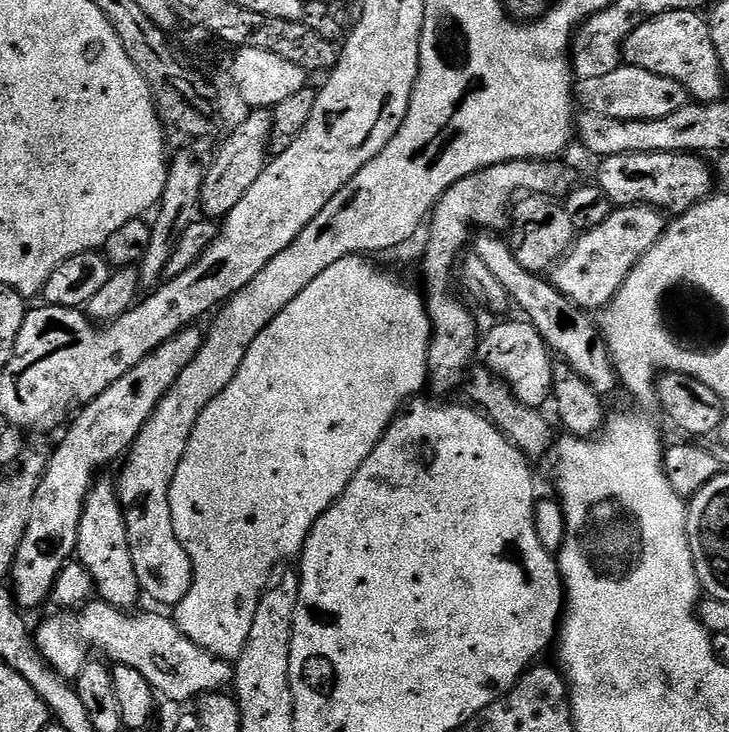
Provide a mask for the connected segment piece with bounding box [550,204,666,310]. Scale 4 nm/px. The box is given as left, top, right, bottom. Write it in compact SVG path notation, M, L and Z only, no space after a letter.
M646 204L613 207L612 213L593 228L583 229L573 245L552 265L550 281L585 310L603 309L615 296L630 270L660 241L666 227L665 213Z

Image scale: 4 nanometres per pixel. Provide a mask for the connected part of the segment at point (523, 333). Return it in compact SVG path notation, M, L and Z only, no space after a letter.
M527 318L519 319L504 320L501 324L494 325L485 336L483 333L478 352L481 357L484 355L483 363L496 373L499 379L506 381L521 402L532 408L543 409L544 403L552 400L554 356L531 321Z

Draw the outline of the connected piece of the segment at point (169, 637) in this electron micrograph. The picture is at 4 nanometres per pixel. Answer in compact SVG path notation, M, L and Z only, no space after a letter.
M99 598L89 599L75 610L57 611L57 616L46 617L40 629L35 629L36 649L58 675L72 682L97 648L101 652L97 653L113 665L125 664L138 670L157 694L176 704L215 694L233 679L233 665L190 642L171 615L136 611L140 610L116 608Z

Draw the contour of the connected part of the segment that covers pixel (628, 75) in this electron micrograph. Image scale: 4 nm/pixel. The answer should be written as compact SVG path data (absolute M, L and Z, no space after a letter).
M622 66L610 74L601 74L598 78L576 80L574 96L579 107L585 112L606 114L606 118L623 120L666 118L666 114L674 114L674 110L682 110L682 106L690 100L687 90L674 78L666 78L650 70L627 66Z

